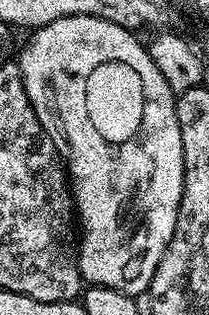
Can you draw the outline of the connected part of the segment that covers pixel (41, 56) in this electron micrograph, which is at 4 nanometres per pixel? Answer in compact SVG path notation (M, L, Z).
M65 17L40 26L27 37L30 38L27 39L22 54L19 57L17 54L16 64L22 72L24 91L28 91L28 99L36 111L36 119L40 119L44 131L52 139L52 143L58 149L58 156L64 159L65 168L68 170L76 217L80 222L78 269L82 273L82 280L90 285L112 287L112 291L124 291L131 295L149 290L156 267L174 234L178 208L182 202L184 151L180 139L180 123L176 119L176 107L174 106L176 94L164 79L164 75L160 75L160 67L152 63L149 48L145 44L141 45L134 38L137 36L131 30L111 21L105 21L99 17Z

